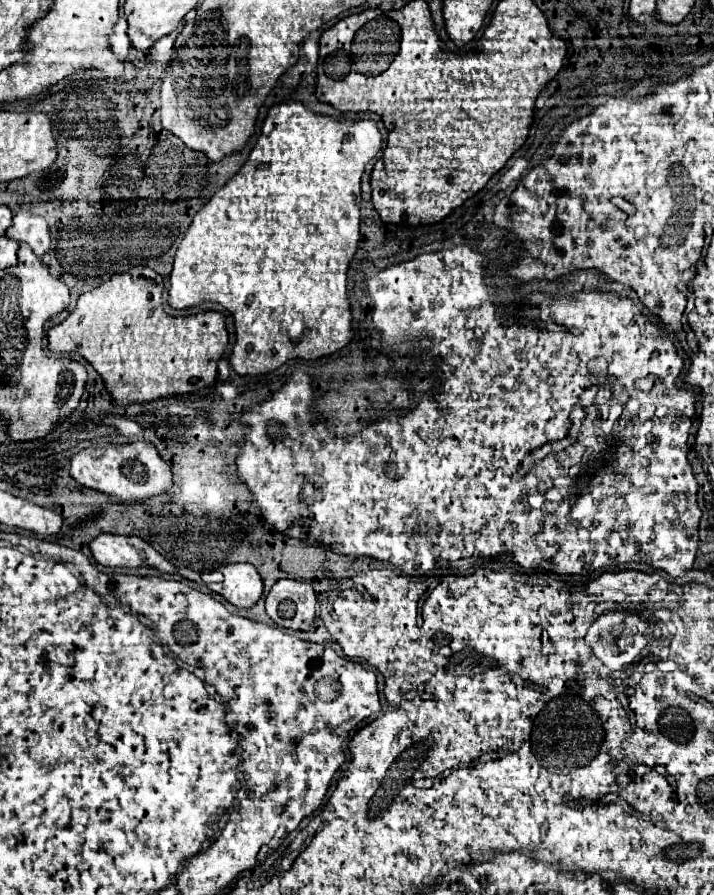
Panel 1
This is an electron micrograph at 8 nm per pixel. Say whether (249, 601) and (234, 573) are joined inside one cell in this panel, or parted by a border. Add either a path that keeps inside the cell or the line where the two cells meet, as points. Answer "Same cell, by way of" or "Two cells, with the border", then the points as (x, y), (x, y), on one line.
Same cell, by way of (242, 592)

